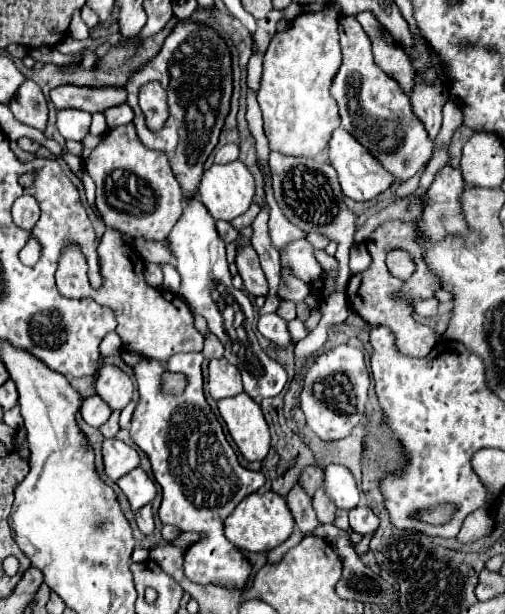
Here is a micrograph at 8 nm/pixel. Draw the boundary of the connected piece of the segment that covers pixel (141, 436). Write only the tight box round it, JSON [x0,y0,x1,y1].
[131,353,265,589]

